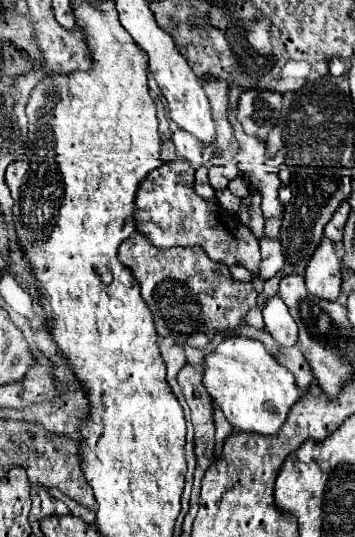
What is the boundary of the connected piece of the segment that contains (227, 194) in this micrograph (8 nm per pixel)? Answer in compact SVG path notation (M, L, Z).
M219 189L215 197L217 197L217 201L219 201L227 211L231 211L231 213L237 213L237 211L241 209L241 199L239 199L237 195L233 195L229 189Z

